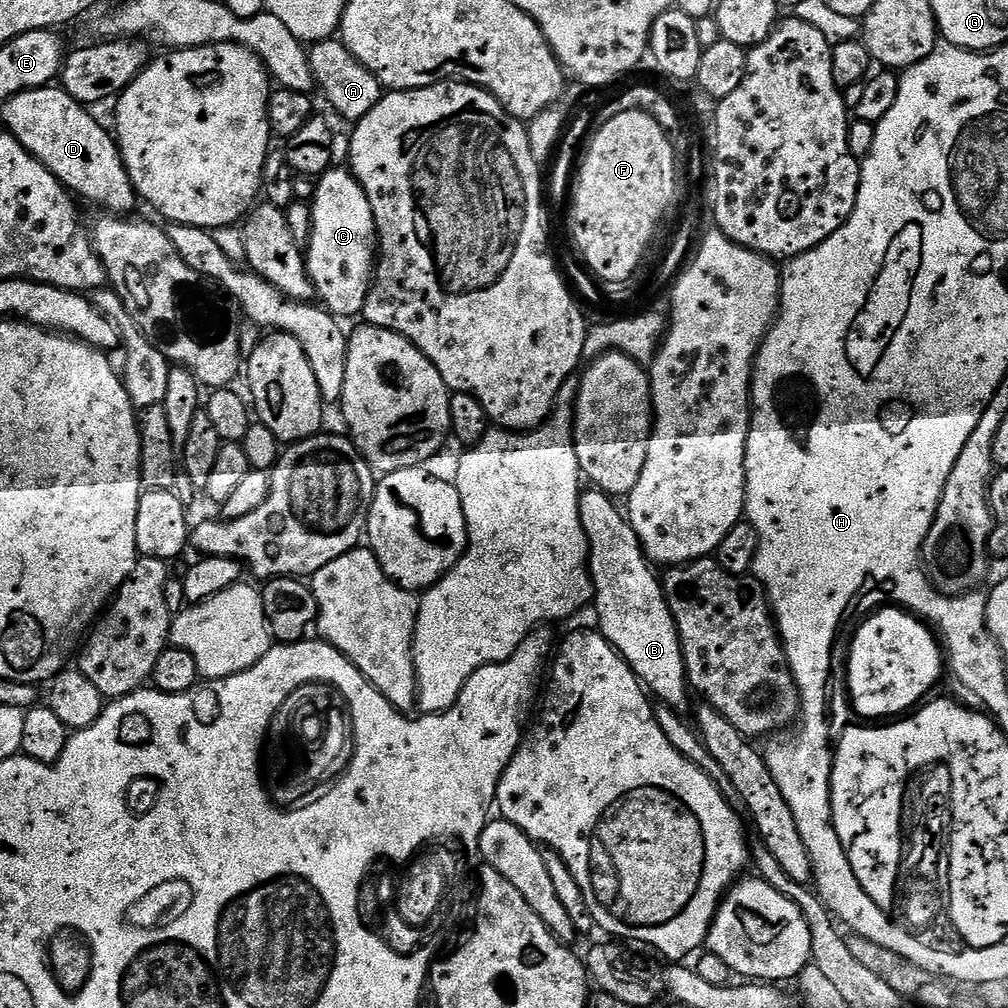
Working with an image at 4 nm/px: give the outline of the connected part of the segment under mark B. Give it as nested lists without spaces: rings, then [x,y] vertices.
[[[599,490],[581,491],[580,517],[582,530],[586,530],[588,539],[588,570],[592,577],[594,593],[594,609],[600,619],[598,631],[608,639],[609,644],[620,653],[620,656],[632,668],[632,672],[639,678],[640,683],[653,697],[661,703],[668,704],[675,712],[687,713],[690,685],[688,671],[684,668],[684,655],[680,645],[680,635],[664,596],[664,586],[659,575],[655,576],[653,565],[644,555],[644,547],[640,544],[634,526],[629,522],[627,515],[622,511],[615,499]]]

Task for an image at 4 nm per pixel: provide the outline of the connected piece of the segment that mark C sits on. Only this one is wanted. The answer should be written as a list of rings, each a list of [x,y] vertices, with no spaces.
[[[332,166],[316,180],[316,196],[310,201],[312,209],[312,237],[306,247],[306,263],[312,285],[316,288],[319,303],[333,316],[359,317],[364,311],[368,291],[372,289],[372,278],[378,259],[378,237],[374,214],[362,186],[344,166]]]

